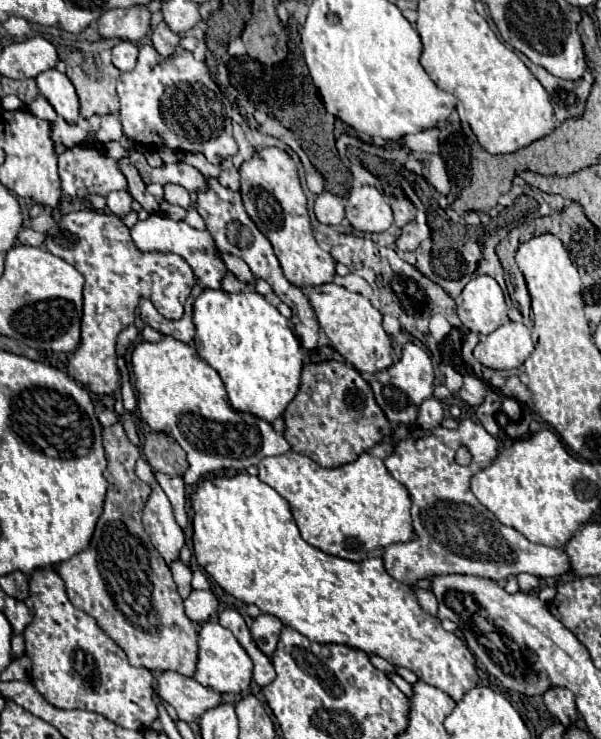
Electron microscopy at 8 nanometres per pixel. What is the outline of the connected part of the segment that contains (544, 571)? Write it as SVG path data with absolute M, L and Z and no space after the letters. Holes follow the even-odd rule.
M464 418L458 430L438 426L430 432L416 432L414 428L406 438L396 440L394 434L390 434L384 440L392 446L392 454L384 464L392 478L402 482L412 496L412 524L418 534L416 540L398 542L386 548L382 560L386 572L395 580L417 590L416 582L432 574L468 574L504 584L508 576L520 572L534 576L560 576L568 572L568 556L562 548L530 542L518 530L498 522L498 518L472 494L470 478L498 458L498 440L490 436L484 426ZM466 432L470 432L472 462L460 466L454 456L458 446L468 442Z

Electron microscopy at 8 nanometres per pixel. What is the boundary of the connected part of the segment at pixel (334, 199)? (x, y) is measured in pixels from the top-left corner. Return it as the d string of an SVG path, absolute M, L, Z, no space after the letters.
M324 192L318 196L314 204L314 214L320 224L340 224L346 218L342 200L330 192Z

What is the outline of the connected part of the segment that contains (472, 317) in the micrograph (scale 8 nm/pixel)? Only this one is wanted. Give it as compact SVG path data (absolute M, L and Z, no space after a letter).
M472 278L458 298L458 318L476 334L490 334L508 322L508 306L494 278Z

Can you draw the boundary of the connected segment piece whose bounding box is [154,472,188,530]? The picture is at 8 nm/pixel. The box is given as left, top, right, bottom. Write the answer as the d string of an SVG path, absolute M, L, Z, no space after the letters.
M156 472L154 476L160 482L166 496L170 498L172 508L176 512L176 522L184 530L186 524L188 524L188 514L186 514L186 484L184 484L182 476L168 476L168 474L162 474L162 472Z

